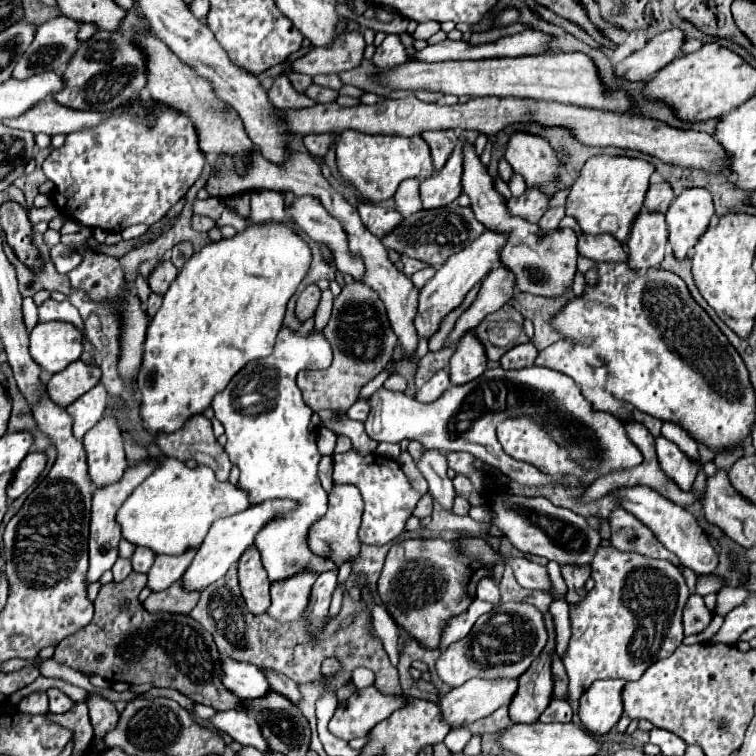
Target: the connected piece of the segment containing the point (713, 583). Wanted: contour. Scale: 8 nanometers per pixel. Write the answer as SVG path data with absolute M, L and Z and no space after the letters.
M707 575L707 577L697 579L697 595L701 595L701 597L705 597L709 593L717 593L721 587L723 587L723 581L719 577Z

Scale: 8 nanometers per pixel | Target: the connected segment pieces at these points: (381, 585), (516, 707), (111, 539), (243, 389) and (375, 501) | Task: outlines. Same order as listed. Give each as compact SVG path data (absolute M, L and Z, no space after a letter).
M441 537L407 539L391 547L377 581L377 593L397 627L401 627L421 647L439 649L447 621L467 611L475 601L477 583L493 575L491 563L463 555L455 541L443 541Z
M545 613L545 625L549 631L549 643L545 651L533 661L529 671L519 677L517 697L509 705L509 717L513 723L531 724L547 709L553 695L553 675L551 675L551 655L555 651L555 623L549 613Z
M155 459L143 461L137 467L129 467L123 475L123 479L115 485L109 485L105 489L97 489L93 493L93 509L91 509L91 535L89 535L89 571L85 577L85 583L93 583L99 581L99 577L109 571L113 567L113 563L117 561L117 545L121 541L121 531L117 531L117 523L115 523L115 513L119 511L119 507L123 505L123 501L133 493L133 487L137 487L147 475L153 473L153 469L157 467Z
M281 329L271 355L247 363L229 381L229 387L215 395L211 403L215 419L225 427L225 451L231 463L241 471L237 487L249 493L249 505L267 499L291 499L297 503L295 511L277 515L255 537L255 547L261 553L271 583L289 579L301 571L321 575L339 569L333 561L323 561L313 555L307 545L311 525L327 511L327 493L317 477L317 465L321 461L321 453L317 451L317 431L309 431L313 411L303 403L295 383L301 369L325 369L329 363L331 347L321 333L301 337L295 331Z
M347 451L341 455L333 455L333 483L353 483L365 501L365 513L363 513L363 523L359 529L359 539L361 543L367 545L385 545L393 541L403 529L405 521L411 517L413 507L417 505L421 493L415 491L405 473L401 471L401 465L393 459L381 457L377 453L371 455L359 455L357 451Z

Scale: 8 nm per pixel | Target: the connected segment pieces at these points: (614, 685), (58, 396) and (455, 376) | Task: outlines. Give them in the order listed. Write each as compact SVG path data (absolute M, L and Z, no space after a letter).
M605 679L593 681L591 687L579 699L579 717L581 723L591 733L607 733L623 713L621 691L625 687L625 679Z
M73 361L61 373L55 373L47 383L49 397L67 407L69 403L77 401L85 391L95 387L101 379L101 369L97 365L87 365L83 361Z
M473 333L465 335L465 339L457 343L457 351L451 357L451 365L449 365L451 385L463 385L481 377L485 365L487 365L485 351L481 343L477 343L477 337Z

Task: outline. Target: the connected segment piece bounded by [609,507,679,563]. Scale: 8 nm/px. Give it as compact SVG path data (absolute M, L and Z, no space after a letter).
M621 507L613 511L611 519L611 545L617 547L619 551L631 551L631 553L641 553L645 557L657 557L657 559L667 559L671 563L679 563L679 559L667 551L657 537L645 527L635 515L629 515Z

